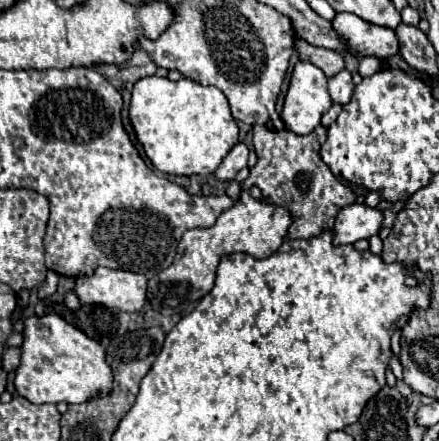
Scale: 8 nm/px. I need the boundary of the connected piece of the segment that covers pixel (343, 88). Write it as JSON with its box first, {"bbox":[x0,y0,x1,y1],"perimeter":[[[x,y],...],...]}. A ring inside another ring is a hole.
{"bbox":[329,70,353,104],"perimeter":[[[341,70],[339,74],[329,78],[329,94],[331,94],[331,100],[339,104],[347,104],[351,100],[353,80],[347,70]]]}

